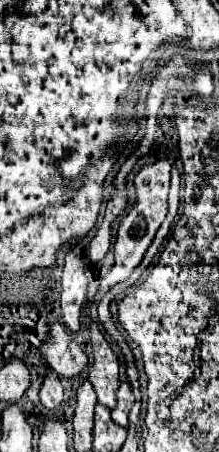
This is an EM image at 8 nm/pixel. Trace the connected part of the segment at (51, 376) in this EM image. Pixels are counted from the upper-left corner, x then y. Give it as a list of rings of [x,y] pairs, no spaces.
[[[48,369],[48,375],[40,389],[40,401],[46,409],[56,409],[64,401],[64,389],[60,385],[60,379],[52,369]]]

